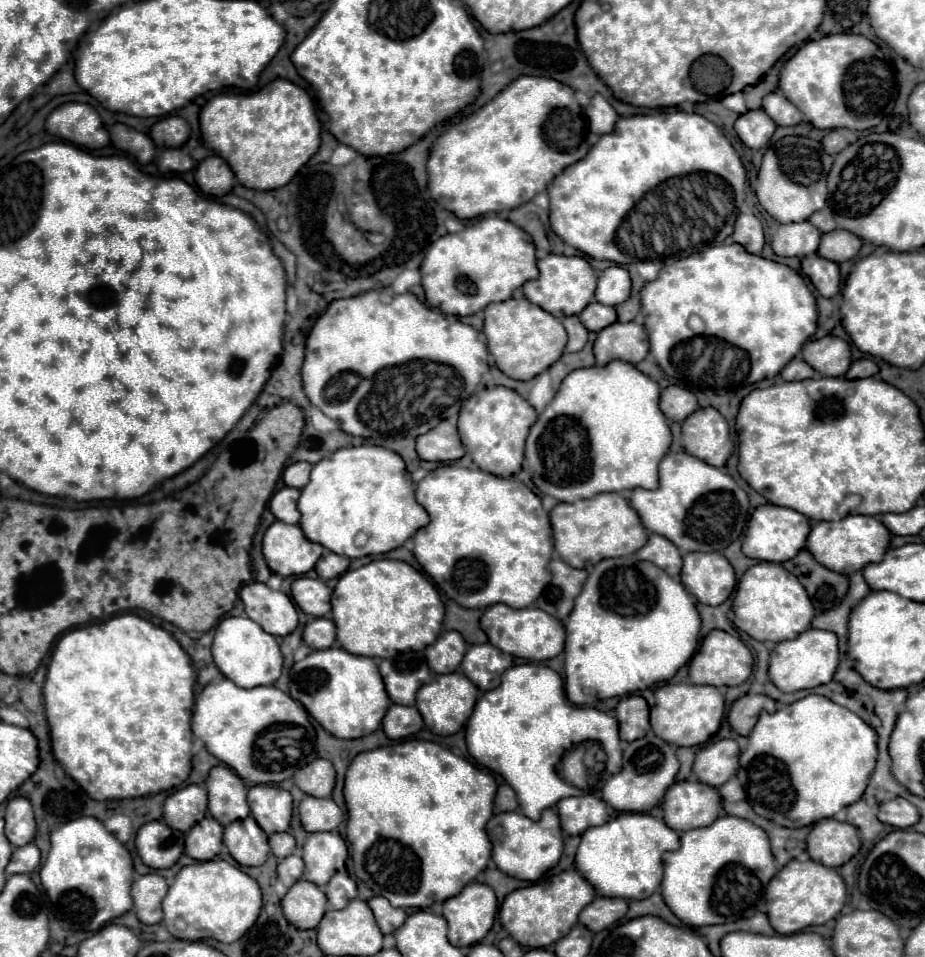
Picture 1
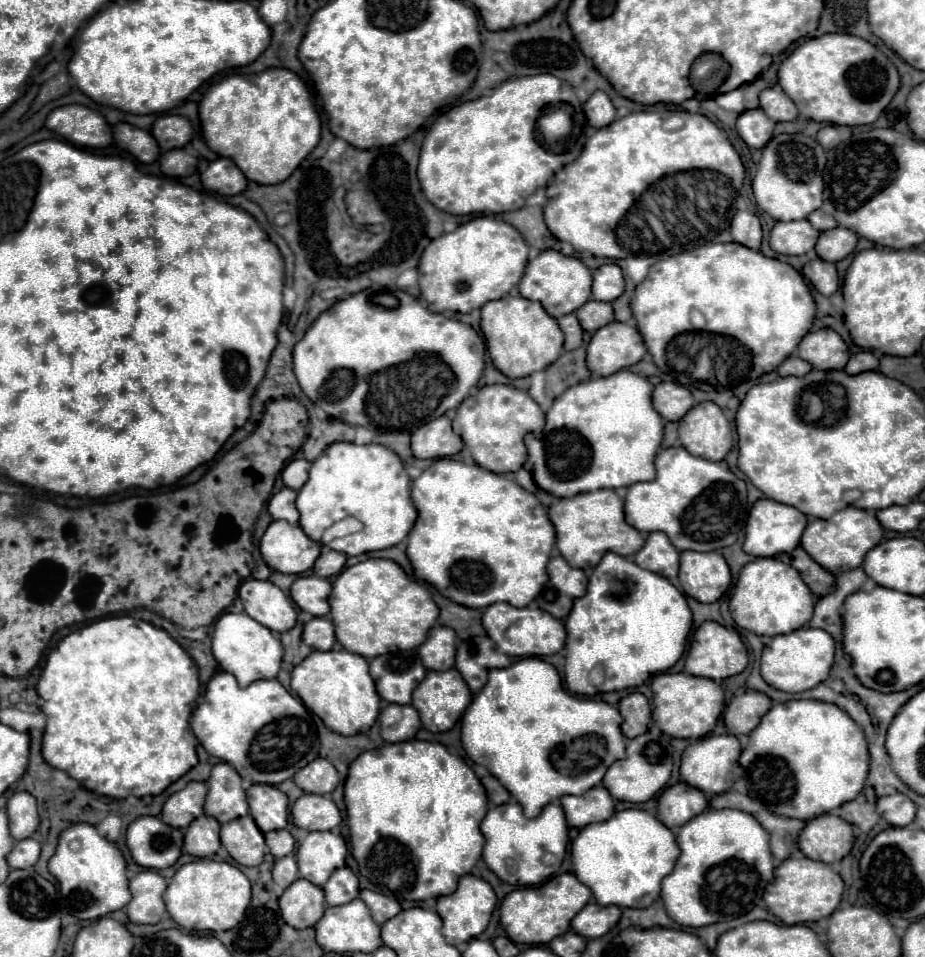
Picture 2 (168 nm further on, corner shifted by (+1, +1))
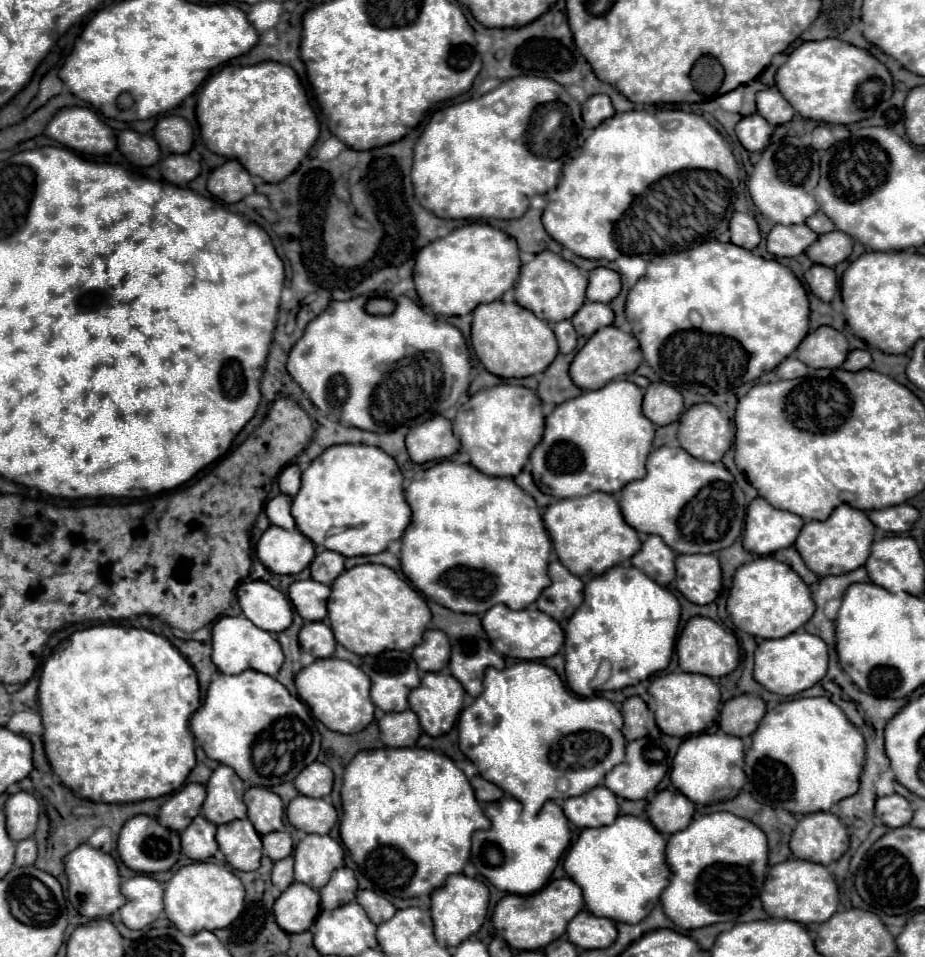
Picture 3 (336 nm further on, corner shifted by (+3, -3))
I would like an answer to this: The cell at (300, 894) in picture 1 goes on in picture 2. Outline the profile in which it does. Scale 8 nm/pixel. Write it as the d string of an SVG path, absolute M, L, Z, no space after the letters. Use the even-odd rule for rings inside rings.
M295 880L279 898L283 920L293 928L311 928L325 912L325 894L309 880Z

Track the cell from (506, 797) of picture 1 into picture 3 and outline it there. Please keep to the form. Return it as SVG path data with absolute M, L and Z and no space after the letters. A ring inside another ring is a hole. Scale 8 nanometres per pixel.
M481 776L471 778L471 786L473 786L473 790L475 790L477 800L479 800L479 802L483 802L483 804L485 804L485 802L499 800L499 798L503 796L503 790L501 790L501 788L497 788L497 784L487 782L487 780L483 780Z

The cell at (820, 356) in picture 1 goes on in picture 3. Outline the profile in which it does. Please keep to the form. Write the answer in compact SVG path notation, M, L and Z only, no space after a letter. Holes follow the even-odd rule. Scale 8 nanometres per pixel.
M821 326L805 336L795 354L811 368L841 368L849 354L849 344L839 330Z

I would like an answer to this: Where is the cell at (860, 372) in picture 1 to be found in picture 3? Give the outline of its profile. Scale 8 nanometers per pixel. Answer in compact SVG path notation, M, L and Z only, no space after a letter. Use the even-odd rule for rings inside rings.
M851 350L847 360L843 362L843 368L849 370L849 372L857 372L857 370L863 370L863 368L869 368L871 366L871 354L869 350Z

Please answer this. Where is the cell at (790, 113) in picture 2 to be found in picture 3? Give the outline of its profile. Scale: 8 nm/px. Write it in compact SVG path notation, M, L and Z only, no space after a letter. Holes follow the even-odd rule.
M775 86L757 92L757 112L765 116L765 120L769 120L771 126L785 124L793 118L791 104L781 96L781 92Z

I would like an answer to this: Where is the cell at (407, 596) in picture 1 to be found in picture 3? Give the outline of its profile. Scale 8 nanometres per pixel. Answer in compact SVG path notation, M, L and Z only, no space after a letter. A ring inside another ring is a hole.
M361 564L345 570L331 586L327 610L335 640L359 656L389 648L411 650L421 642L421 632L431 622L423 596L407 580L381 564Z

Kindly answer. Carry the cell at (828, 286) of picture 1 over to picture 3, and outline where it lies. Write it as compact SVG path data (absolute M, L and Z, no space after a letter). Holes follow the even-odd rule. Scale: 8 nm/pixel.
M813 264L807 272L805 272L805 282L809 286L809 290L821 298L823 302L831 302L831 298L837 292L837 276L833 272L833 268L827 266L819 266Z

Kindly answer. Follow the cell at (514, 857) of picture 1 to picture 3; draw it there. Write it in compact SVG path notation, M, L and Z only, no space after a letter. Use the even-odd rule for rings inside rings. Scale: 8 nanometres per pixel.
M505 794L501 800L485 806L485 816L491 820L491 828L477 830L471 846L471 862L479 874L485 876L495 888L509 894L533 894L541 890L571 840L569 822L561 806L547 800L535 820L523 822L521 802Z

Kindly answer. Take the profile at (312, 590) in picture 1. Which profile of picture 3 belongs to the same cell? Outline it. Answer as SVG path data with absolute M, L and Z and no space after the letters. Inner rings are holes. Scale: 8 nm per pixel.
M301 580L289 586L289 598L305 620L323 620L327 616L327 598L331 588L315 580Z

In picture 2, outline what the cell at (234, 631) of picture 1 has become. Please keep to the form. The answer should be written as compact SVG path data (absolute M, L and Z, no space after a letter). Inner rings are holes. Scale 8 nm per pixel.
M227 612L215 622L213 656L225 672L231 672L239 680L241 688L247 688L247 684L255 680L277 678L281 658L283 658L283 648L281 648L279 638L275 638L269 628L265 628L263 624L259 624L245 612L241 614Z

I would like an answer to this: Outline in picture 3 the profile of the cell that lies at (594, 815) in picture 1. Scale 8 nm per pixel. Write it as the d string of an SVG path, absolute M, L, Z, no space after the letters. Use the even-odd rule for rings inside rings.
M595 786L581 796L567 798L563 812L577 828L597 828L601 824L613 824L619 814L619 804L609 788Z

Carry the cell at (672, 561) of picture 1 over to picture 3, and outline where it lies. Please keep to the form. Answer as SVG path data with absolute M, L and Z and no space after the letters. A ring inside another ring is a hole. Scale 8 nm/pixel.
M649 536L631 562L661 586L675 578L675 552L659 536Z

